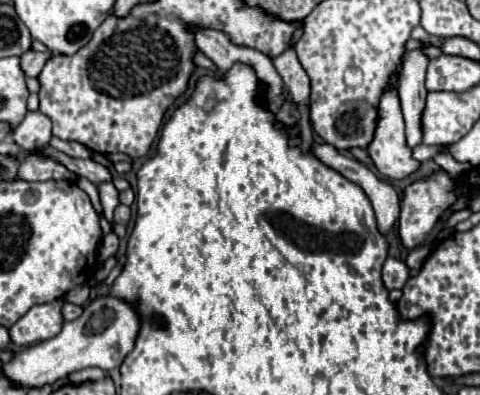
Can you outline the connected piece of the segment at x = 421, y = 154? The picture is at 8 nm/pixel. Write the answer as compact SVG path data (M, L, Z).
M418 144L416 148L412 148L412 158L414 158L414 160L420 160L420 162L424 162L424 160L428 160L428 158L436 156L438 152L440 152L440 146L436 146L436 148L430 148L430 146L426 146L426 144Z

